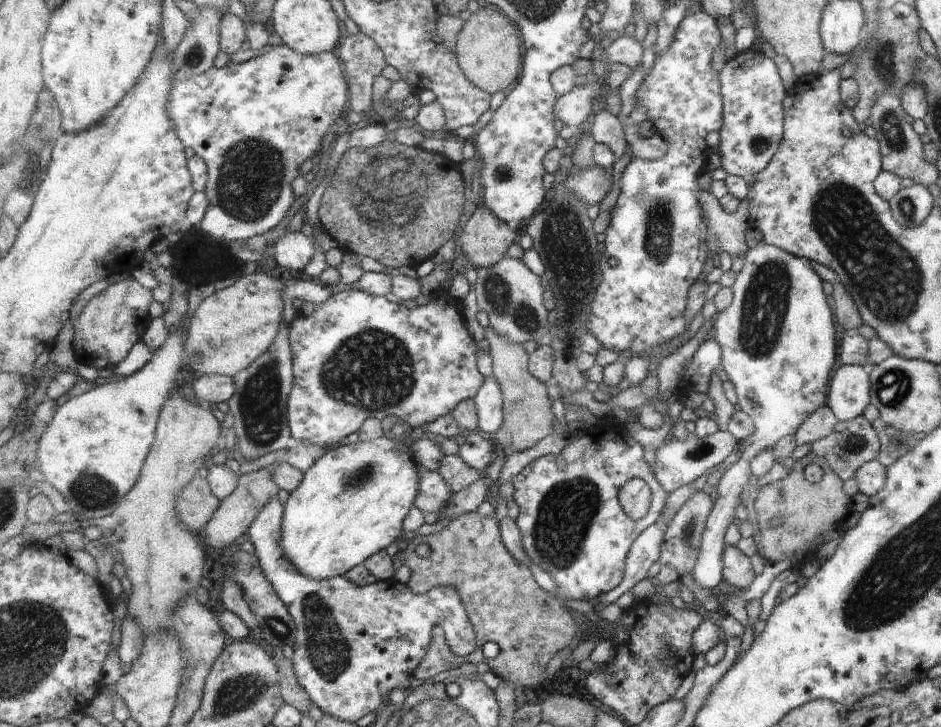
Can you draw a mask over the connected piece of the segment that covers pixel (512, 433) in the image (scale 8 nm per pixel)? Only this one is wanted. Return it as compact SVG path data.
M488 327L485 337L489 340L490 351L494 360L494 375L500 382L504 394L504 424L502 433L495 436L495 442L499 452L517 453L527 450L541 442L543 438L553 432L553 410L551 410L551 398L549 390L544 382L533 376L529 368L530 354L525 352L523 345L510 343L504 337L499 336L495 330Z

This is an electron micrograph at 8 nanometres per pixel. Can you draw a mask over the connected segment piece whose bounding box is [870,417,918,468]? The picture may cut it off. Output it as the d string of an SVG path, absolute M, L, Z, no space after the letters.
M879 417L870 423L878 438L878 455L876 461L889 468L899 457L902 457L909 449L912 449L918 441L896 428L886 425Z

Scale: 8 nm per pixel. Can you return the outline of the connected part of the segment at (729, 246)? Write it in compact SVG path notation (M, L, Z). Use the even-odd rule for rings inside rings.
M710 191L700 192L701 208L704 219L711 232L717 237L717 243L731 256L745 250L745 229L750 227L748 220L748 199L740 201L739 207L732 213L723 210L719 200Z

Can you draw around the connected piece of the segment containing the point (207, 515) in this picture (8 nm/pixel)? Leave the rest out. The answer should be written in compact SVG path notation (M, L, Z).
M197 475L187 486L176 503L176 513L180 521L198 534L216 514L220 507L220 498L212 491L207 478Z

